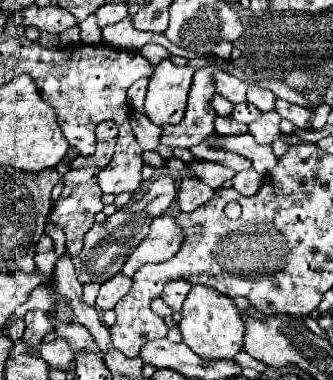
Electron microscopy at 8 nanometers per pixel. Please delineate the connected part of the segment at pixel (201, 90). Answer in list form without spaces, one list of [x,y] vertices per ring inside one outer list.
[[[213,64],[201,68],[193,76],[193,86],[189,92],[189,102],[185,118],[173,128],[161,128],[161,144],[165,146],[197,146],[207,136],[211,136],[215,110],[211,108],[211,98],[215,94],[213,74],[217,68]]]

